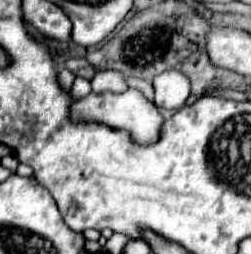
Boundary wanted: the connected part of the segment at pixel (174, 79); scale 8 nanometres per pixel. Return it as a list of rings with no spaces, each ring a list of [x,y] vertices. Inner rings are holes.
[[[176,70],[162,72],[154,78],[154,92],[156,92],[156,106],[164,110],[178,110],[186,104],[190,96],[190,82]]]

